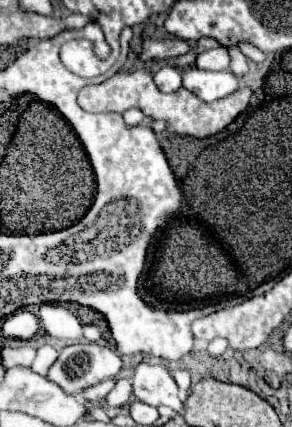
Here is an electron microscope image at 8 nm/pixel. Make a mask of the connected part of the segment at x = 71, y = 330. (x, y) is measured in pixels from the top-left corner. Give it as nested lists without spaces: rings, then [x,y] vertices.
[[[41,304],[39,318],[47,334],[57,334],[57,338],[63,338],[63,340],[81,338],[81,322],[61,304]]]

